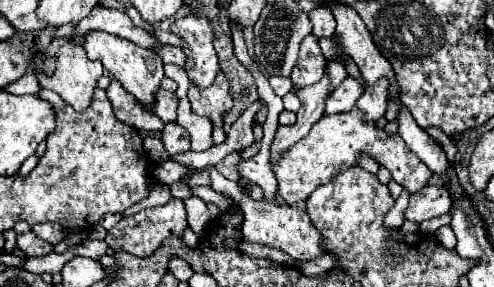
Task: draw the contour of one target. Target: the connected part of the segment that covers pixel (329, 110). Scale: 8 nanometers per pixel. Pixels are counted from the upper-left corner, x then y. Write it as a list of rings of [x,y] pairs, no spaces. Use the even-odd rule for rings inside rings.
[[[354,78],[344,80],[344,84],[340,84],[340,88],[326,98],[324,114],[338,114],[338,112],[352,110],[362,92],[364,92],[364,88]]]

